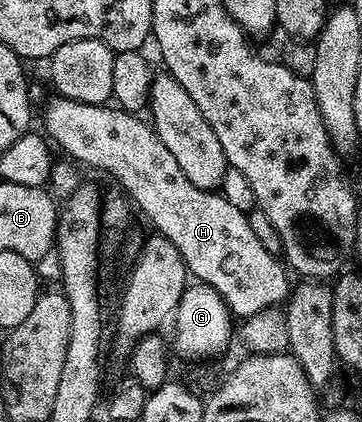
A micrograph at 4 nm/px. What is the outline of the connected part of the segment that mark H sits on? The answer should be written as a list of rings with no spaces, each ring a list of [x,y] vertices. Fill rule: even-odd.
[[[56,94],[53,95],[53,100],[49,102],[48,105],[44,108],[44,128],[43,131],[51,138],[51,141],[55,142],[70,156],[73,156],[76,160],[81,160],[84,164],[89,164],[92,168],[106,168],[110,172],[116,174],[117,180],[120,182],[119,187],[124,189],[127,192],[127,195],[130,197],[131,203],[132,200],[145,212],[146,215],[152,219],[153,224],[156,226],[155,231],[166,237],[170,242],[174,242],[174,246],[178,250],[178,254],[182,254],[184,259],[184,264],[187,266],[189,273],[201,283],[209,284],[214,288],[221,296],[224,297],[225,302],[228,304],[229,311],[235,317],[245,318],[250,315],[254,315],[262,309],[277,307],[281,305],[290,294],[290,283],[288,284],[288,275],[287,269],[282,268],[280,261],[275,255],[272,255],[266,250],[266,246],[262,244],[262,241],[259,240],[253,232],[252,227],[250,227],[250,222],[248,220],[248,215],[245,212],[238,210],[228,199],[226,199],[221,193],[204,190],[194,186],[190,182],[189,178],[186,178],[186,174],[182,172],[182,167],[178,166],[178,161],[170,151],[163,145],[159,134],[156,131],[153,131],[153,125],[149,123],[147,119],[139,120],[141,117],[135,112],[125,112],[119,106],[105,106],[103,104],[87,104],[86,102],[74,102],[70,98]]]

